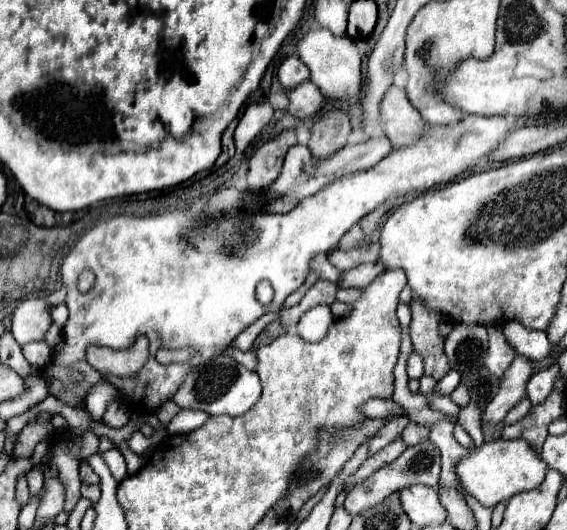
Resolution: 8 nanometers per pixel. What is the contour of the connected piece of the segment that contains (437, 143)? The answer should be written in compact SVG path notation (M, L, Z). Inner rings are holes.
M466 115L454 125L430 127L418 143L394 149L368 171L358 171L332 181L286 215L256 213L254 217L222 217L220 221L212 221L212 231L206 223L198 241L194 239L188 247L180 245L180 235L188 225L190 209L156 217L118 215L100 221L76 241L60 267L62 281L70 289L66 299L70 317L64 325L64 347L58 353L52 353L50 363L42 369L44 377L58 379L70 377L70 371L80 371L82 381L66 381L66 391L58 397L68 405L76 405L84 401L88 389L102 377L86 361L86 349L90 345L126 349L140 335L146 335L150 341L150 357L138 375L108 375L106 379L124 391L136 407L156 411L180 387L194 365L220 355L222 349L258 317L280 309L284 299L304 283L310 259L316 253L332 251L340 237L364 215L396 195L422 193L458 179L470 165L496 151L508 133L510 123L506 117ZM82 271L92 271L96 277L86 293L80 293L76 287ZM264 279L270 281L276 291L268 307L260 305L254 297L256 285ZM184 347L196 349L196 355L188 363L162 365L156 361L158 349Z

